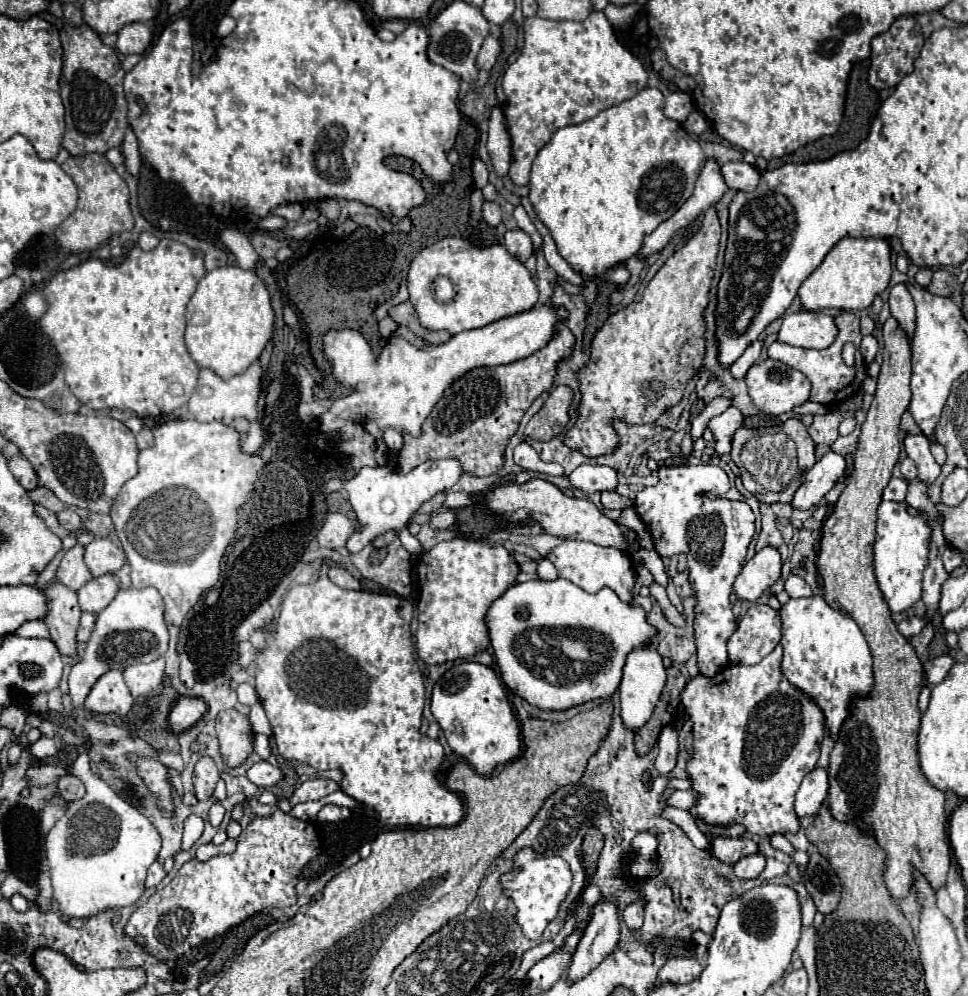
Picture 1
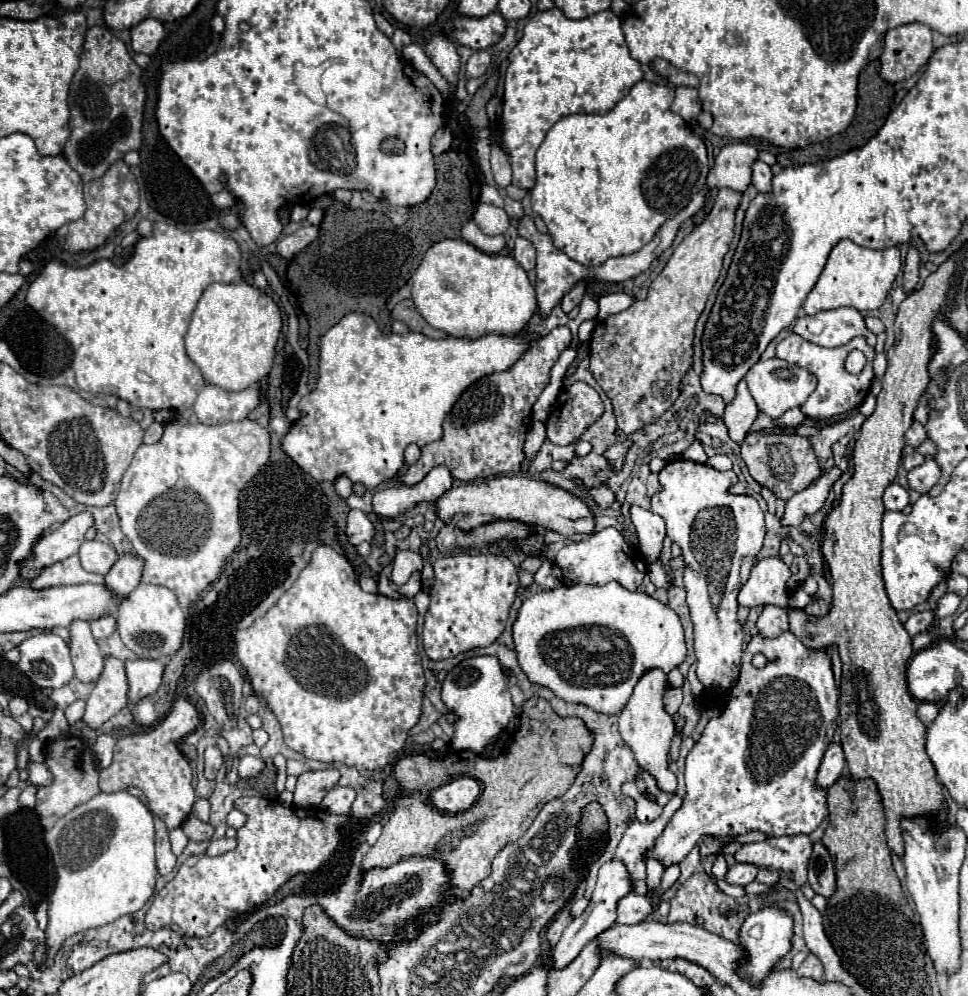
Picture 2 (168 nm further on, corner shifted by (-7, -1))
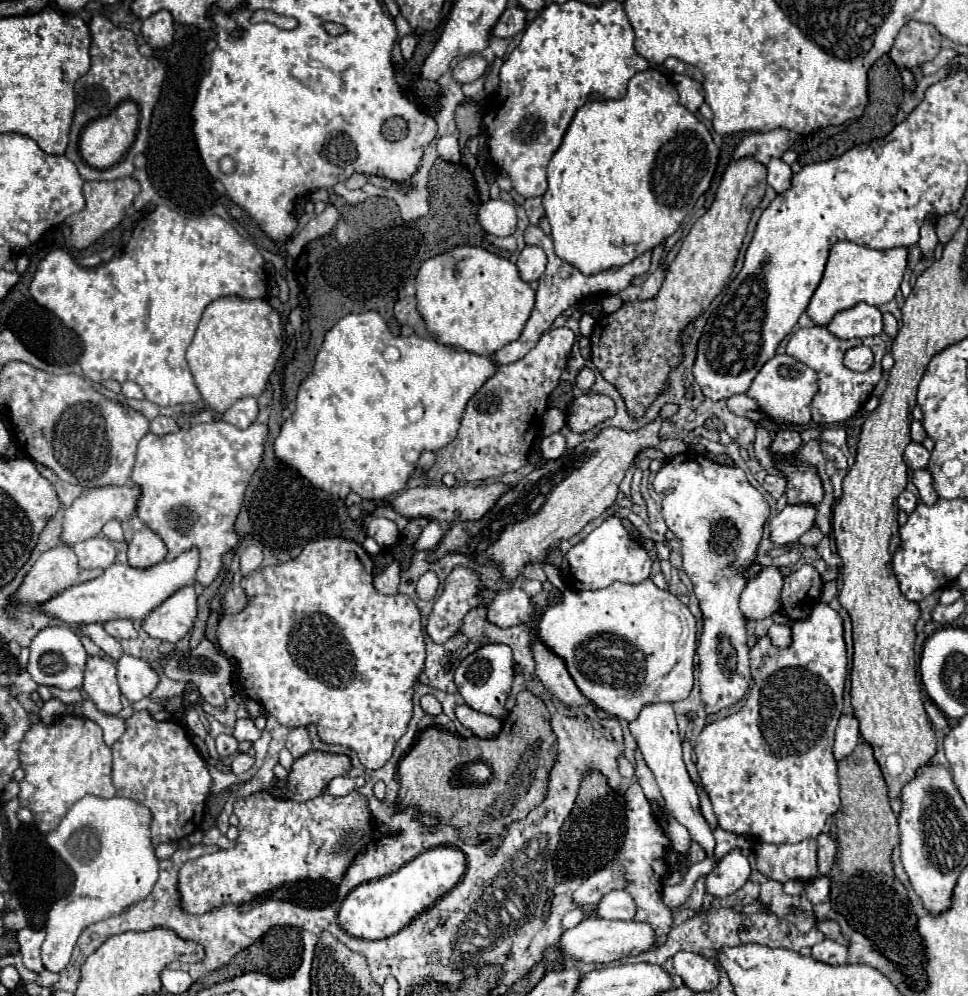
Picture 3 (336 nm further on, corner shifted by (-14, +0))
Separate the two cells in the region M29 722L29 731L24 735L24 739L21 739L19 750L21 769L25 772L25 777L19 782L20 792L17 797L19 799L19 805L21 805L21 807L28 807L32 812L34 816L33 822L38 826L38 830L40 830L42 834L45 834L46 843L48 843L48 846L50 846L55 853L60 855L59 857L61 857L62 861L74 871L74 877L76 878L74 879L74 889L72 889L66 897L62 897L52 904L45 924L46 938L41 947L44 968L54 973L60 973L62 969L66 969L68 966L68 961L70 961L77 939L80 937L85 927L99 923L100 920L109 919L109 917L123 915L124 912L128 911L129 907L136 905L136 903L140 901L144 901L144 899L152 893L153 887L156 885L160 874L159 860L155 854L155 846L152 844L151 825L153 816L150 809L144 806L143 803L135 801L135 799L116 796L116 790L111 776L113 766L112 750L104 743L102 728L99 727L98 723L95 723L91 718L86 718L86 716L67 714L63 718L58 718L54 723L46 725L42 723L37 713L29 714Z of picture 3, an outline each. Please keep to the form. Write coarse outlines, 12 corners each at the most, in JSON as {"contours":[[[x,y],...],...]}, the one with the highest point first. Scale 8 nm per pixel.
{"contours":[[[29,714],[19,805],[42,834],[86,795],[115,797],[86,716]],[[86,795],[45,841],[74,871],[47,915],[44,968],[159,878],[152,812]]]}

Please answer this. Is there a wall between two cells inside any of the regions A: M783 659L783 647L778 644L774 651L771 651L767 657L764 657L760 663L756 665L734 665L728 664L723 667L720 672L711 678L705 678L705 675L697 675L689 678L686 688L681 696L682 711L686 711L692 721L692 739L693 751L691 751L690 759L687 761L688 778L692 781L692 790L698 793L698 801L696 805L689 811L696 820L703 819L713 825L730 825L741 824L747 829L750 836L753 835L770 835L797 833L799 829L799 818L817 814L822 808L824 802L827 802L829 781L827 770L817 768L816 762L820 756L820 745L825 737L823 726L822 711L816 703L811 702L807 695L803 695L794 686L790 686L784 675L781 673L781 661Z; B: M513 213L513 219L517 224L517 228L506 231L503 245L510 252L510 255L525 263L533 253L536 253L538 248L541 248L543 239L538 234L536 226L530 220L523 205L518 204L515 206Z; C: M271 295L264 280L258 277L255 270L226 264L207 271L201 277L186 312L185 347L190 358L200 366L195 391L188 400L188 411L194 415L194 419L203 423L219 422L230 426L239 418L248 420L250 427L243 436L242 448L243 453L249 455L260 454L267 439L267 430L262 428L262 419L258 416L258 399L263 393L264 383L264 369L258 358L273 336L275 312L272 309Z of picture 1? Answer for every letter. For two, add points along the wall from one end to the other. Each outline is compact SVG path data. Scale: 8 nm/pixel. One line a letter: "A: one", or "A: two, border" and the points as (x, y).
A: two, border (816, 768), (801, 781), (795, 792), (793, 809), (798, 818)
B: two, border (517, 228), (521, 228), (529, 236), (535, 251)
C: two, border (257, 359), (238, 374), (228, 378), (220, 377), (210, 368), (200, 368)

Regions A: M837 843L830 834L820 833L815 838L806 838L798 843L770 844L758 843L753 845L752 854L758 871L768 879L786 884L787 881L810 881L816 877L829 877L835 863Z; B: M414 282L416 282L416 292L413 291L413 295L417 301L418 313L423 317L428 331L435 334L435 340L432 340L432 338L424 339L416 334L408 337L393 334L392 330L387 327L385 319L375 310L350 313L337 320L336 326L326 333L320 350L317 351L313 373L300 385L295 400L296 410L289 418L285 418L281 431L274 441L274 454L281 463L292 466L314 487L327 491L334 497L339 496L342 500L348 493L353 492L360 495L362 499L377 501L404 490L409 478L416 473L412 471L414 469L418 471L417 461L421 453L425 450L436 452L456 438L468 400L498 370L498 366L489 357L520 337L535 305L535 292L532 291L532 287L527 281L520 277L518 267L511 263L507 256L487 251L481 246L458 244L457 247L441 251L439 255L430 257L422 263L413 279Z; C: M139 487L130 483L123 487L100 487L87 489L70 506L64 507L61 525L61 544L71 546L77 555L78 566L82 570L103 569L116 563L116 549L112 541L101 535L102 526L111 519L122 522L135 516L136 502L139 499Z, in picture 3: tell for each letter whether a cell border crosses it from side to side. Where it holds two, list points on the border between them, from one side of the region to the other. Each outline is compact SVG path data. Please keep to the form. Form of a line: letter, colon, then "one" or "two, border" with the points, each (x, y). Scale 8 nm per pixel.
A: two, border (815, 837), (816, 866), (819, 876)
B: two, border (435, 340), (444, 344), (459, 346), (477, 354), (483, 354), (488, 358)
C: two, border (100, 535), (85, 538), (71, 546)

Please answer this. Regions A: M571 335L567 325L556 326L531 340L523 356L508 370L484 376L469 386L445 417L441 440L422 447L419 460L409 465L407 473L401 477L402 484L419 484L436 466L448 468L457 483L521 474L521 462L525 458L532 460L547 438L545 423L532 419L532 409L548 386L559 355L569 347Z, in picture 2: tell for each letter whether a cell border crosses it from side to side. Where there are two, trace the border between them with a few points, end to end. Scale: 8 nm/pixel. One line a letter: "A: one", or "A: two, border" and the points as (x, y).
A: two, border (533, 420), (523, 444), (523, 453), (526, 457)

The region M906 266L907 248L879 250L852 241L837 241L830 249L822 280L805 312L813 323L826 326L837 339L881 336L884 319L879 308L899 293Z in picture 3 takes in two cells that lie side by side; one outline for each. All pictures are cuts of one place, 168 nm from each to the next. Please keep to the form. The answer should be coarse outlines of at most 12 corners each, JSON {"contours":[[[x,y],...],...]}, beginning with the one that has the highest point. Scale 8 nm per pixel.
{"contours":[[[837,241],[805,312],[826,326],[899,293],[907,248]],[[858,303],[826,325],[837,339],[883,335],[883,312]]]}

